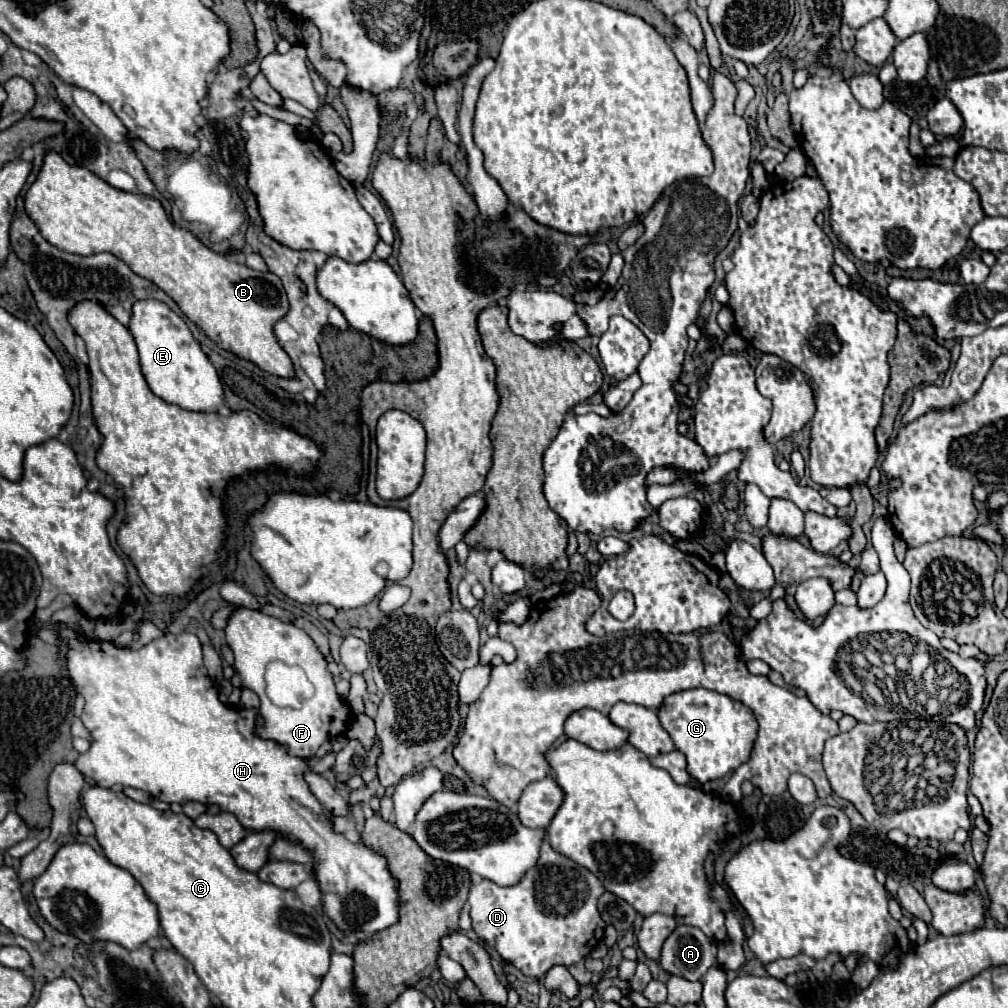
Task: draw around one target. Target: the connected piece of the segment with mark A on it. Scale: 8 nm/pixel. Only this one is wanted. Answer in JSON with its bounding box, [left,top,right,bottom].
[660,926,716,980]

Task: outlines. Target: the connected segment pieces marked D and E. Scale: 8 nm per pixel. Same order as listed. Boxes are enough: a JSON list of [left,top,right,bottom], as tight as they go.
[[468,840,606,978],[130,300,224,412]]

